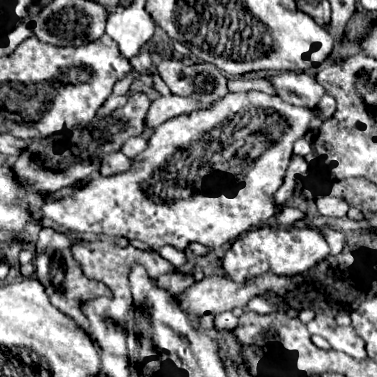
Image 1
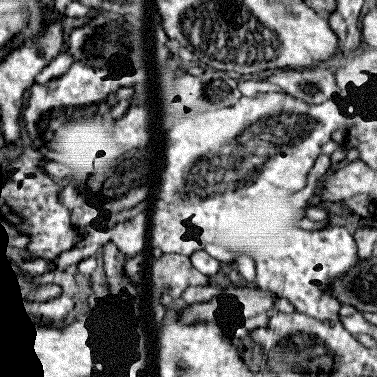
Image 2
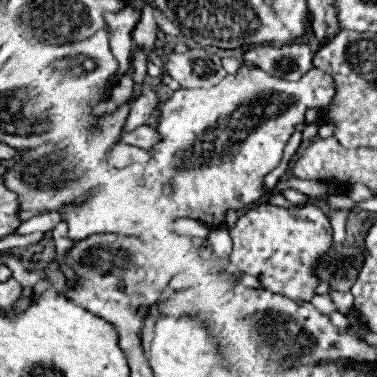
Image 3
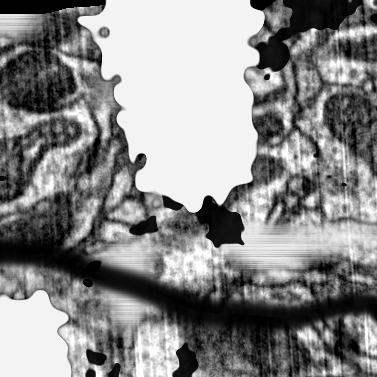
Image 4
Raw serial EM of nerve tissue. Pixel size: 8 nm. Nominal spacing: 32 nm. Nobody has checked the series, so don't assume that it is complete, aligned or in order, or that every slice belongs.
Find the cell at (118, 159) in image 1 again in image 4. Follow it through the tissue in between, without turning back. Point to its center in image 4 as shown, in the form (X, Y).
(110, 232)

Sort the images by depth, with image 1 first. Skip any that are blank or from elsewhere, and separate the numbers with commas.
1, 2, 3, 4

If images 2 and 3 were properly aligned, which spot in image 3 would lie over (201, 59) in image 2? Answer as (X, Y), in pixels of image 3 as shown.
(186, 35)

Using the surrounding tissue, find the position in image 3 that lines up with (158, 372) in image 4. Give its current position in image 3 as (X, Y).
(178, 369)

